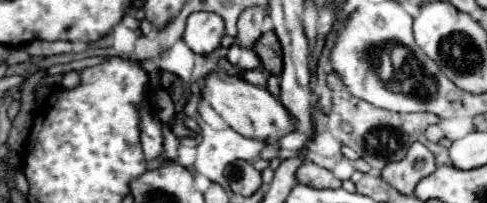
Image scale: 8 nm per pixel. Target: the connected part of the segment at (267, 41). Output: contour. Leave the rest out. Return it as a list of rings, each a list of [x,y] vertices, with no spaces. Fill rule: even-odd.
[[[274,32],[262,34],[260,40],[254,44],[254,52],[260,56],[262,70],[272,76],[278,76],[282,72],[282,48]]]

